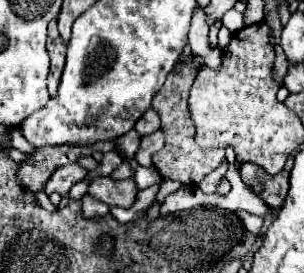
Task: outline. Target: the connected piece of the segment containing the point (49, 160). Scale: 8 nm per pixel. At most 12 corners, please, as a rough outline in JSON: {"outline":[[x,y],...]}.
{"outline":[[117,139],[93,147],[39,147],[19,163],[17,179],[41,191],[57,167],[93,151]]}

